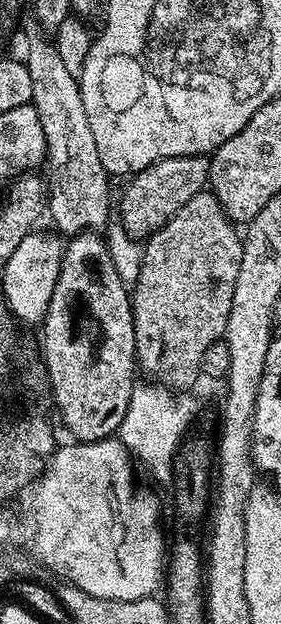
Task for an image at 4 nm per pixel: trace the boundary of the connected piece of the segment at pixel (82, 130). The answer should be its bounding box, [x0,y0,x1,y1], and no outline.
[23,39,111,238]

